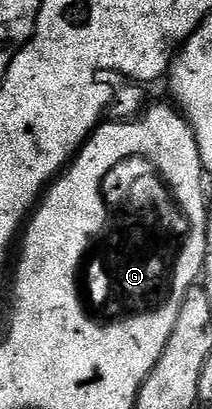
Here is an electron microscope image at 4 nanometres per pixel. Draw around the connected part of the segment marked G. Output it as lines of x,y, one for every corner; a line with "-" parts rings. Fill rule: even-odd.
126,153
122,161
114,161
102,177
98,177
98,201
102,201
102,229
86,241
86,249
82,249
82,257
78,257
78,265
74,265
74,297
78,297
78,309
82,309
82,317
90,321
90,325
98,325
98,329
114,329
114,325
126,325
126,321
138,321
138,317
150,317
150,313
158,313
158,309
166,309
170,305
170,297
174,297
174,281
178,281
178,265
182,265
182,253
186,253
186,245
190,245
190,233
194,233
194,221
190,221
190,213
186,213
186,205
182,205
182,197
178,197
178,189
170,185
170,177
162,173
162,165
154,161
154,157
146,157
146,153

